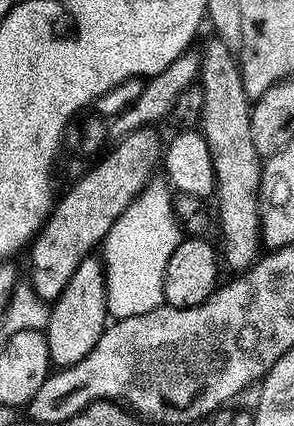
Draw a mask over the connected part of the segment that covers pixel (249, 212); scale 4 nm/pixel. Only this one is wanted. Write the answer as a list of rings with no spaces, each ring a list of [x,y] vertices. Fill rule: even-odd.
[[[215,36],[209,38],[204,50],[202,49],[198,75],[198,85],[205,94],[204,108],[198,126],[210,148],[210,156],[214,160],[214,172],[216,173],[214,196],[216,200],[220,200],[218,208],[216,207],[218,230],[220,226],[218,254],[225,267],[228,265],[232,272],[243,272],[250,269],[262,254],[260,241],[260,168],[262,157],[254,148],[250,136],[252,107],[246,88],[242,88],[242,72],[237,55],[226,44],[220,42],[219,38]]]

